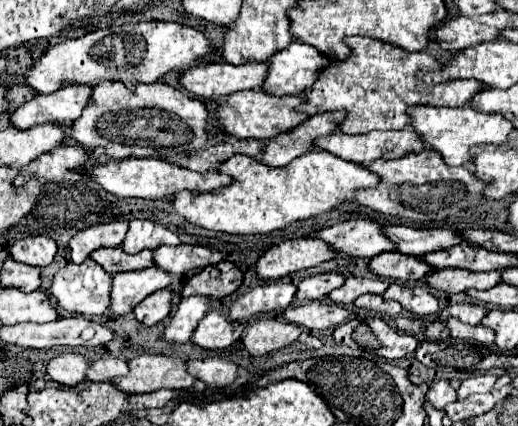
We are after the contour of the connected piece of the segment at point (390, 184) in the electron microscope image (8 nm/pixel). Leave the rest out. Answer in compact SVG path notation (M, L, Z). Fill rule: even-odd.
M436 150L406 154L396 160L376 160L368 168L380 174L382 182L376 188L358 190L354 200L386 216L402 216L416 222L442 222L462 216L464 210L480 206L488 200L484 196L484 188L488 186L488 182L476 178L476 174L466 166L448 166L442 154L438 154Z

